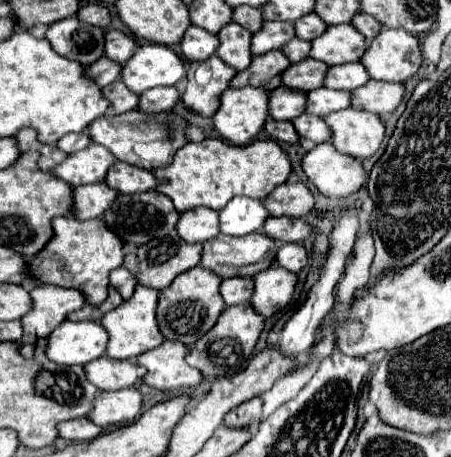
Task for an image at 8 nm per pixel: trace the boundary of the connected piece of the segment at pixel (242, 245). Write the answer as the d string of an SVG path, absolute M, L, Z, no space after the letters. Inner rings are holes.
M219 233L219 237L213 237L213 241L205 241L203 243L203 255L201 255L201 265L205 269L211 269L213 273L217 273L223 279L229 277L253 277L259 271L269 269L275 263L275 255L277 255L277 241L267 237L265 233L251 233L245 237L231 237L231 235L223 235Z

